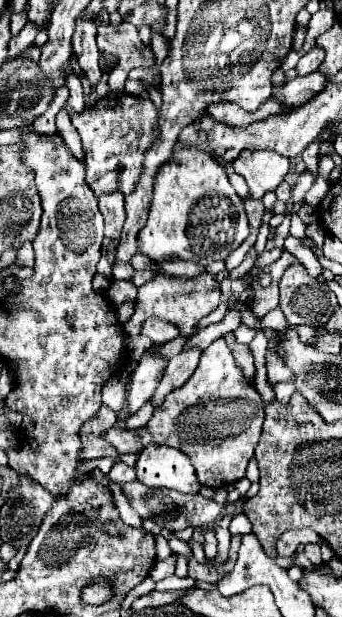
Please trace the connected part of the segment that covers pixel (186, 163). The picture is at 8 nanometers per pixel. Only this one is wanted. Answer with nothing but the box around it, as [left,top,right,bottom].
[138,148,248,266]

